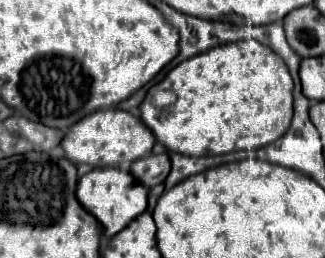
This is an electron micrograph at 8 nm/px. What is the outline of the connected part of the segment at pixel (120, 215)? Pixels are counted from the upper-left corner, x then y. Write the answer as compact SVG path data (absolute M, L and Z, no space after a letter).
M96 168L84 174L78 180L76 198L104 226L106 238L112 238L114 234L118 234L126 224L130 224L146 210L146 188L134 182L134 178L130 178L130 172L124 172L118 168Z

